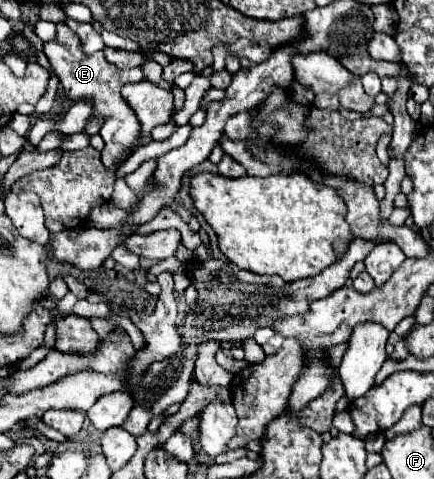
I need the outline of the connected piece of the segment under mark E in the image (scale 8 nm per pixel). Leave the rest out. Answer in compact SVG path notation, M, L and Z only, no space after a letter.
M59 22L57 24L57 34L55 40L45 42L43 44L43 52L49 58L49 64L53 68L53 74L59 78L63 92L69 100L83 100L83 98L93 98L95 104L95 114L105 114L109 116L107 122L101 128L101 138L105 142L105 148L101 152L101 160L105 166L115 168L119 158L129 150L129 148L137 148L139 142L139 120L135 116L135 112L131 110L131 106L127 106L127 102L121 96L121 86L129 84L129 82L139 82L143 80L143 72L141 68L131 68L131 70L121 70L113 64L109 64L103 56L103 52L95 52L95 54L85 54L81 48L81 40L79 36L69 30L67 24Z

